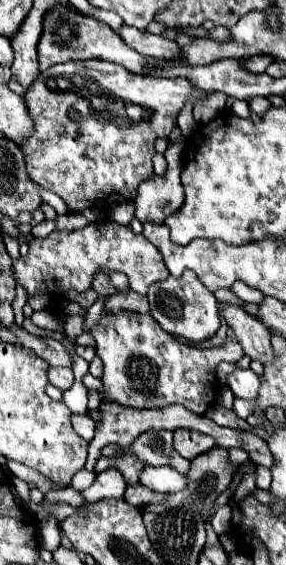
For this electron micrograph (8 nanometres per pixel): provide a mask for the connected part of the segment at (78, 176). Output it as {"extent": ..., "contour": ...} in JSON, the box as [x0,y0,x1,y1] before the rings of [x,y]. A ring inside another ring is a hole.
{"extent":[21,59,205,211],"contour":[[[85,59],[53,65],[47,71],[39,73],[39,77],[31,83],[23,97],[29,115],[35,121],[35,133],[21,147],[27,161],[29,177],[41,187],[59,195],[71,211],[97,207],[103,205],[103,201],[133,201],[139,183],[153,173],[151,159],[155,155],[155,139],[169,137],[169,131],[173,129],[185,101],[191,99],[193,103],[197,103],[203,97],[205,93],[197,91],[183,77],[143,77],[109,61]]]}

